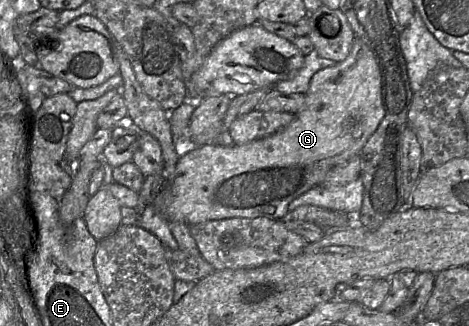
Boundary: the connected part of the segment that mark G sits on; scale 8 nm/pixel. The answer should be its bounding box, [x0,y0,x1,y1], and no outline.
[152,37,384,225]

